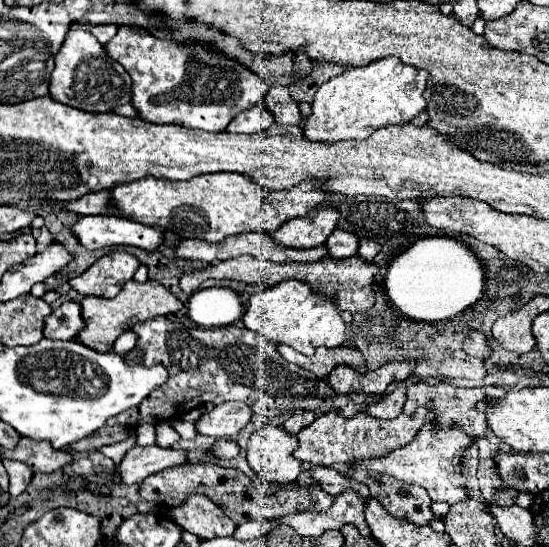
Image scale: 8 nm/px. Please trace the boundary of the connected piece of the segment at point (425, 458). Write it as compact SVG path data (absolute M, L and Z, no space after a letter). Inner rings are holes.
M426 420L420 432L414 436L414 440L402 446L400 450L394 450L382 458L368 458L362 462L352 462L348 466L362 468L362 470L374 470L378 474L388 474L396 480L418 484L428 492L432 500L456 504L468 498L468 492L466 492L468 480L466 480L462 458L466 456L470 446L472 446L470 438L466 438L466 432L460 426L452 424L448 428L438 428L434 420Z

